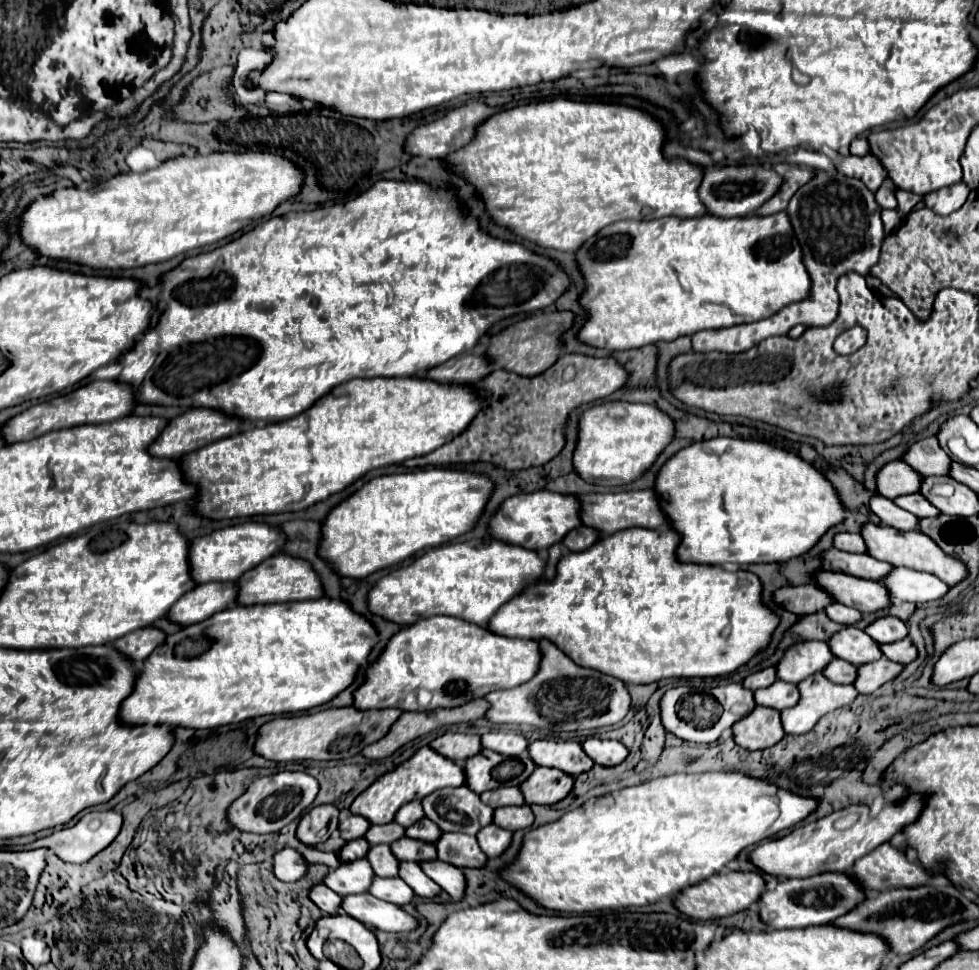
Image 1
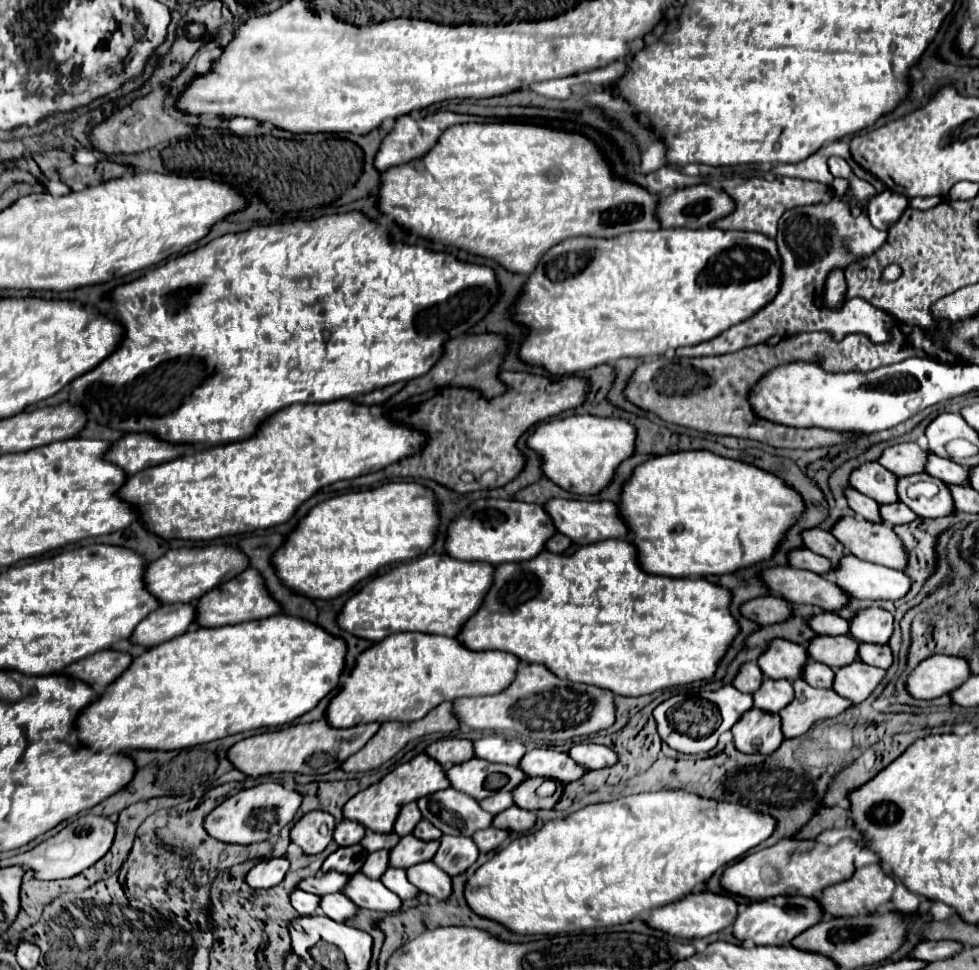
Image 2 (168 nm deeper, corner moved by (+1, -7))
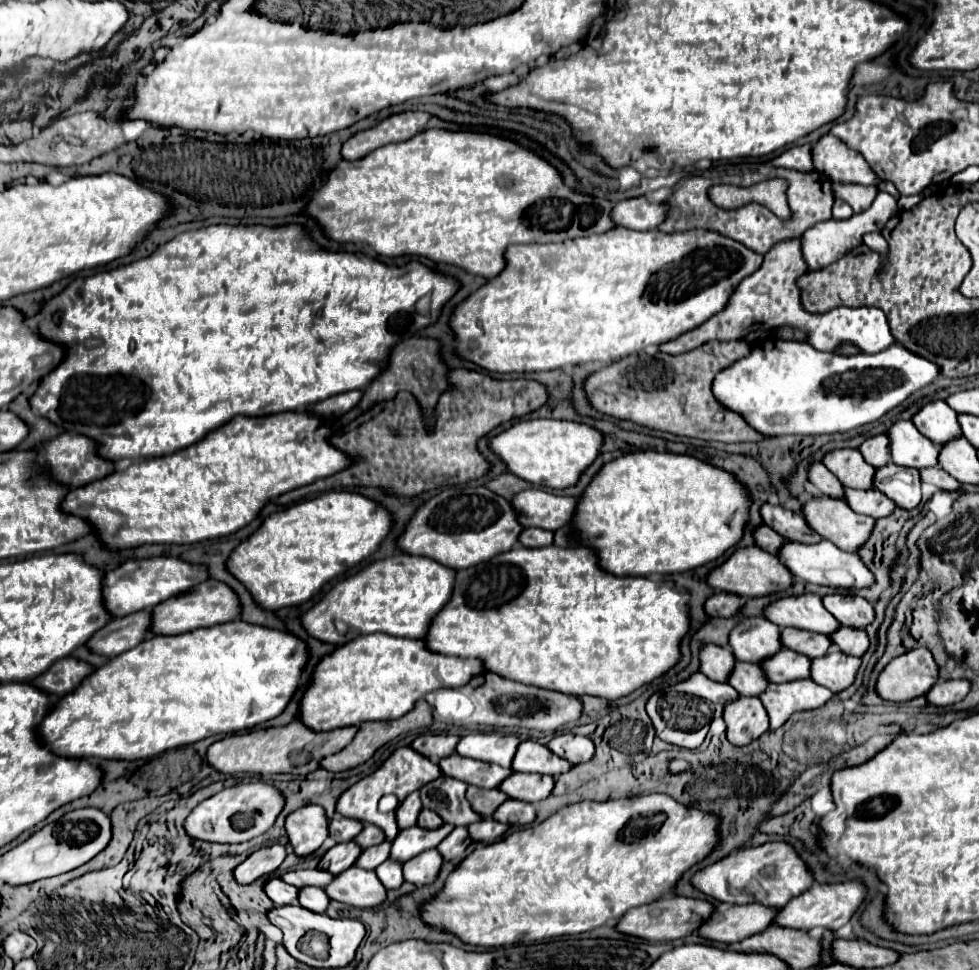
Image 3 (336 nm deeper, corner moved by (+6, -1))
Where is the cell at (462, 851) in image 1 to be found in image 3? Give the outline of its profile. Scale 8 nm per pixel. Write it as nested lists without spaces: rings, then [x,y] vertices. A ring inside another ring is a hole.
[[[455,827],[451,831],[449,837],[445,837],[441,843],[439,843],[439,853],[443,855],[445,861],[451,861],[455,857],[461,857],[463,851],[469,847],[471,843],[471,837],[467,833],[467,827]]]

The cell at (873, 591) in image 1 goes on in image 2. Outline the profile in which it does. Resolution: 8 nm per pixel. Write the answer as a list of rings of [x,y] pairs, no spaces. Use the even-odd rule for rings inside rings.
[[[772,567],[764,573],[766,585],[790,603],[810,603],[824,611],[838,611],[850,603],[850,595],[834,581],[794,567]]]

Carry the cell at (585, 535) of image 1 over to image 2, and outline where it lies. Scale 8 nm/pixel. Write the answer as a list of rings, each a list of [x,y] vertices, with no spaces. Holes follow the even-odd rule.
[[[556,533],[556,535],[548,541],[548,545],[546,545],[546,549],[548,549],[548,551],[554,551],[554,553],[564,553],[564,551],[570,549],[570,547],[572,547],[570,537],[566,537],[566,535],[562,535],[562,533]]]

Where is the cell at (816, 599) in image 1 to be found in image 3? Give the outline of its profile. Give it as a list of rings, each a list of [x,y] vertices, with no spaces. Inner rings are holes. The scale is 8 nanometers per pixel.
[[[713,593],[705,601],[705,613],[709,617],[733,617],[741,607],[741,597],[739,595],[729,595],[729,593]]]

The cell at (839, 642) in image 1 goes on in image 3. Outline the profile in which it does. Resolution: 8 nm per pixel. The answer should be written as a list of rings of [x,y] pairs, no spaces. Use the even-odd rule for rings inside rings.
[[[787,627],[781,631],[781,645],[791,651],[797,651],[801,655],[807,655],[809,659],[815,659],[815,657],[823,657],[827,653],[831,639],[821,633]]]

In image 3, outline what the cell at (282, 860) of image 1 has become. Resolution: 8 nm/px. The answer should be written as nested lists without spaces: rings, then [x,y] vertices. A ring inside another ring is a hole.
[[[269,845],[261,847],[259,851],[251,853],[241,865],[235,869],[235,879],[241,885],[249,885],[261,875],[273,873],[285,859],[285,847],[283,845]]]

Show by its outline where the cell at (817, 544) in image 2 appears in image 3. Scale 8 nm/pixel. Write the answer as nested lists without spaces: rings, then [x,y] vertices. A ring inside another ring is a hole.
[[[765,503],[759,509],[763,523],[769,525],[773,531],[777,531],[779,535],[783,535],[789,541],[799,541],[799,543],[817,543],[821,541],[821,535],[817,535],[799,513],[793,513],[785,507],[775,507]]]

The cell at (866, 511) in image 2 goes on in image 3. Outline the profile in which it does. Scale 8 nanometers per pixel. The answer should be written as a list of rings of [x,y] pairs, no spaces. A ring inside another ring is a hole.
[[[815,461],[815,463],[809,467],[807,477],[809,477],[809,481],[811,481],[823,495],[843,499],[843,485],[839,483],[839,479],[837,479],[823,463],[817,463],[817,461]]]

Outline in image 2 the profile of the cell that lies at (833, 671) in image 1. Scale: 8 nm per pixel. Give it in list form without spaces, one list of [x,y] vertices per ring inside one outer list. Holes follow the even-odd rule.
[[[808,661],[802,679],[814,687],[830,689],[834,685],[834,669],[830,669],[828,665],[822,665],[818,661]]]

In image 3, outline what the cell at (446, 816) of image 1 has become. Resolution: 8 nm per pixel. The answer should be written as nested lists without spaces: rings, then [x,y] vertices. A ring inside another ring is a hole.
[[[441,775],[439,779],[427,783],[421,787],[421,801],[423,807],[437,811],[445,823],[453,825],[469,825],[477,819],[481,819],[465,799],[467,783],[457,781],[449,775]]]

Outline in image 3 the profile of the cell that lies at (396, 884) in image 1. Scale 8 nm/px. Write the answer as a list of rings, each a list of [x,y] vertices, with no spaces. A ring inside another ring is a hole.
[[[355,865],[333,877],[333,881],[323,889],[329,899],[357,909],[371,909],[385,901],[385,887],[377,879],[375,871],[359,869]]]

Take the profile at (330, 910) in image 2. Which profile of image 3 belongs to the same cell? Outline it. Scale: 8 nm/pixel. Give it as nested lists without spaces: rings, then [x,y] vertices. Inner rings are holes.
[[[303,887],[299,889],[299,905],[313,911],[313,913],[325,913],[329,905],[329,897],[321,887]]]

